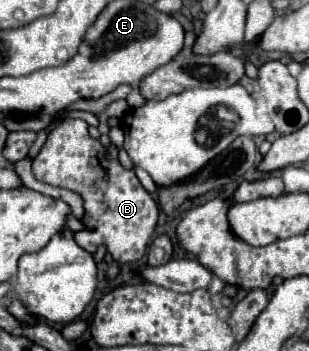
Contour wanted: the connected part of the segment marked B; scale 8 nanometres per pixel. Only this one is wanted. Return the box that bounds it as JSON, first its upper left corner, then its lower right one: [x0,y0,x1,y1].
[33,119,159,263]

